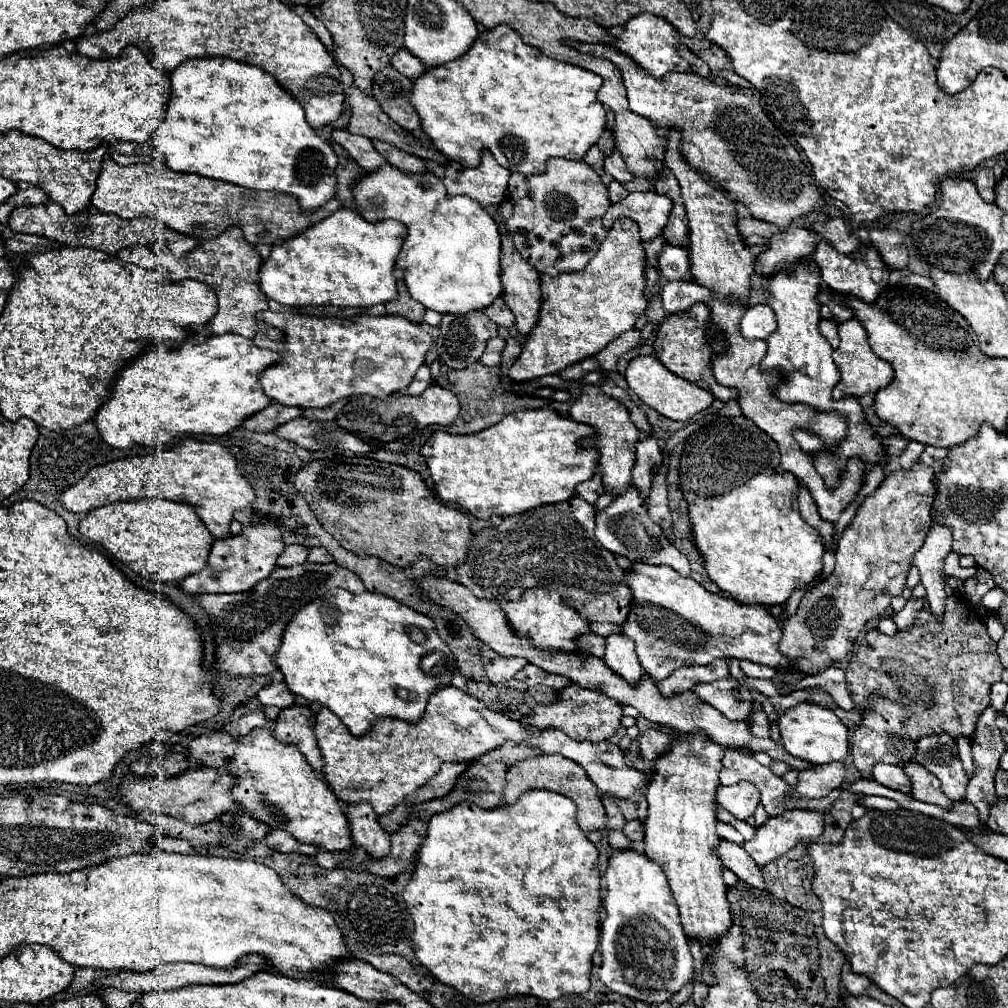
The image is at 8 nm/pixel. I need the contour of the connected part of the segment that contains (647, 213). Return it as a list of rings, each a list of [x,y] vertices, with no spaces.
[[[632,192],[624,200],[610,206],[602,224],[608,230],[616,218],[630,218],[640,226],[642,242],[650,242],[662,234],[672,210],[672,200],[656,192]]]

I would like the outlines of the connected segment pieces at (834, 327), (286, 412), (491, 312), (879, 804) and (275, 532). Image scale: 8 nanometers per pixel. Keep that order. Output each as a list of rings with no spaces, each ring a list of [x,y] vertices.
[[[822,320],[820,322],[820,334],[832,344],[832,348],[838,348],[838,324],[836,320]]]
[[[272,402],[262,412],[256,412],[254,416],[250,416],[250,420],[246,420],[246,424],[242,424],[242,428],[250,430],[250,432],[272,432],[276,426],[290,422],[298,416],[302,416],[300,408],[288,408],[278,402]]]
[[[498,296],[498,300],[494,300],[494,304],[490,304],[484,312],[498,326],[506,326],[506,328],[512,328],[514,326],[514,314],[510,312],[510,308],[506,308],[502,296]]]
[[[864,796],[858,800],[858,804],[864,808],[876,808],[876,810],[896,810],[898,808],[898,802],[890,798],[882,798],[882,796]]]
[[[274,522],[258,526],[244,526],[242,534],[226,540],[216,540],[210,550],[210,558],[204,570],[184,578],[180,588],[184,594],[220,594],[220,592],[246,592],[260,580],[266,580],[276,568],[276,558],[284,550],[282,534]]]

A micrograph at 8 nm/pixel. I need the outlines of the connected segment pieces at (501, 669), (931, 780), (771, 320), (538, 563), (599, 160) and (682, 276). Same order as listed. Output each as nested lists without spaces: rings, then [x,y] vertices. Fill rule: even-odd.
[[[480,646],[480,652],[482,652],[484,670],[486,670],[488,680],[492,684],[500,684],[500,682],[512,680],[528,664],[528,660],[522,660],[522,658],[498,656],[492,648],[486,648],[486,646]]]
[[[918,762],[904,764],[902,770],[910,778],[910,784],[912,784],[912,792],[910,794],[916,800],[938,804],[942,808],[950,808],[952,806],[950,798],[940,790],[940,784],[938,784],[936,776],[930,774],[930,772],[926,772],[926,768],[922,768],[922,764],[918,764]]]
[[[766,304],[750,306],[740,318],[740,334],[746,340],[766,340],[776,330],[774,310]]]
[[[572,496],[562,504],[548,504],[542,508],[534,508],[522,512],[518,516],[504,516],[500,526],[490,526],[472,536],[472,544],[482,544],[482,548],[470,548],[468,558],[456,566],[456,582],[470,588],[474,596],[486,600],[520,600],[522,594],[530,588],[546,588],[558,592],[566,606],[572,606],[582,618],[590,622],[612,622],[622,624],[628,616],[630,608],[630,590],[626,588],[618,564],[612,552],[606,552],[598,538],[594,536],[594,516],[596,510],[582,500],[580,496]]]
[[[592,146],[592,148],[586,152],[584,162],[590,164],[590,166],[596,170],[596,174],[602,174],[602,172],[604,172],[604,168],[602,168],[602,166],[604,166],[604,154],[600,152],[598,146]]]
[[[666,244],[664,252],[660,254],[660,272],[662,276],[672,282],[672,280],[694,280],[690,272],[690,258],[688,252],[680,246]]]

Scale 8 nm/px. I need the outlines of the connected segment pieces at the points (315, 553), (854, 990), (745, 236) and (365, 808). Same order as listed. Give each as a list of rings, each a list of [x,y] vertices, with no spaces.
[[[312,548],[310,554],[308,554],[308,562],[326,564],[326,562],[332,562],[332,556],[326,550],[322,550],[322,548]]]
[[[842,966],[842,984],[844,984],[844,988],[846,988],[848,994],[852,994],[852,996],[862,996],[862,994],[868,994],[870,980],[868,980],[866,976],[854,974],[852,970],[848,970],[848,968]]]
[[[740,218],[738,220],[738,230],[740,230],[740,236],[746,242],[746,246],[758,246],[758,248],[766,246],[768,236],[778,232],[778,228],[774,224],[758,222],[754,218]]]
[[[368,802],[346,808],[346,818],[354,850],[364,848],[372,860],[382,860],[390,854],[390,836],[380,828],[378,816]]]

